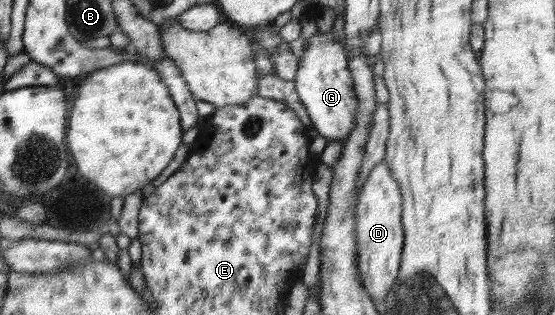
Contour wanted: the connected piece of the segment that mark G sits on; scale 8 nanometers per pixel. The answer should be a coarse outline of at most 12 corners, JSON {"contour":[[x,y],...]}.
{"contour":[[333,31],[303,43],[295,91],[318,135],[344,143],[358,99]]}

